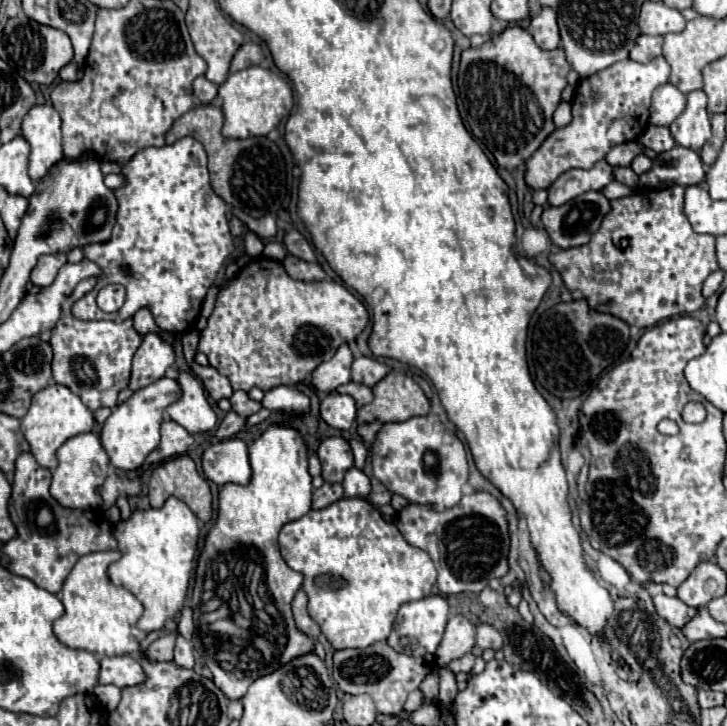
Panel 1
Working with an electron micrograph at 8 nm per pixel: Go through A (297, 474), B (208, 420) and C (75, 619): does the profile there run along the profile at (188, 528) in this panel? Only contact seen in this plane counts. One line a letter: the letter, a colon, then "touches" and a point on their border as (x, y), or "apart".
A: touches (192, 579)
B: apart
C: touches (127, 591)

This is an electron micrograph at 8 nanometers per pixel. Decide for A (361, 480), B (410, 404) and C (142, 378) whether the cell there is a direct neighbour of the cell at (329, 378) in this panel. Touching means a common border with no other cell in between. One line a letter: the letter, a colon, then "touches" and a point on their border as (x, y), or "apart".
A: apart
B: apart
C: apart

